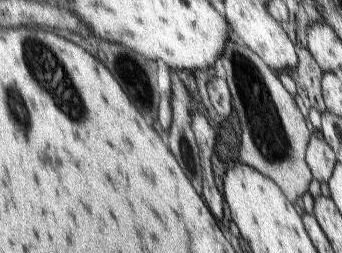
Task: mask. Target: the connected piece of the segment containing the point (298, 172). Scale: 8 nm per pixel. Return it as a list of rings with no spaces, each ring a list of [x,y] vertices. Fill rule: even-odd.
[[[236,38],[229,41],[222,54],[222,62],[233,92],[233,108],[237,110],[241,122],[239,162],[254,167],[271,178],[287,200],[296,202],[309,192],[309,184],[314,176],[305,156],[311,132],[295,98],[285,89],[279,74]]]

